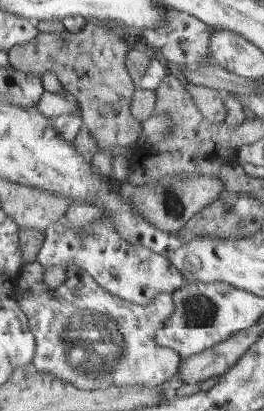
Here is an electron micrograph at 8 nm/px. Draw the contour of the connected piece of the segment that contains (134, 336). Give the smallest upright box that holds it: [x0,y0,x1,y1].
[19,264,183,389]

